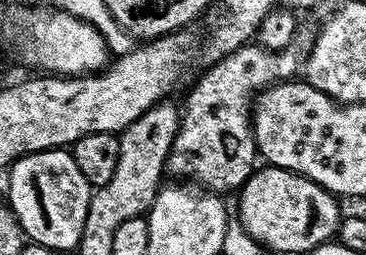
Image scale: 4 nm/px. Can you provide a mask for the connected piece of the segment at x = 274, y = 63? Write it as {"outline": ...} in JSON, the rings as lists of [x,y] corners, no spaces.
{"outline":[[[301,29],[286,47],[278,51],[246,45],[209,65],[205,76],[189,91],[181,127],[171,145],[168,174],[178,175],[181,181],[192,181],[210,193],[240,192],[259,163],[251,122],[254,96],[278,81],[292,80],[296,76],[293,74],[302,70],[310,46],[310,32]]]}

